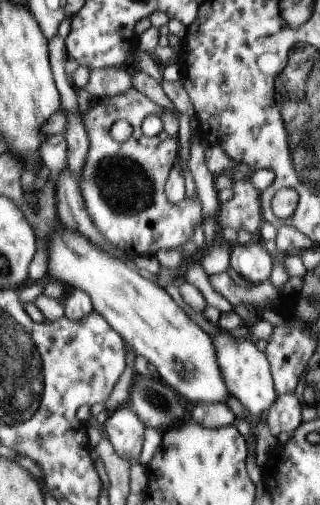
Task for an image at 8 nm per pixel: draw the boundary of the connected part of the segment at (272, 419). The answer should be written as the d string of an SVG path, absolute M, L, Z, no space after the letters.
M293 392L277 395L275 402L268 409L265 424L268 432L273 436L283 436L293 433L302 424L301 406Z

